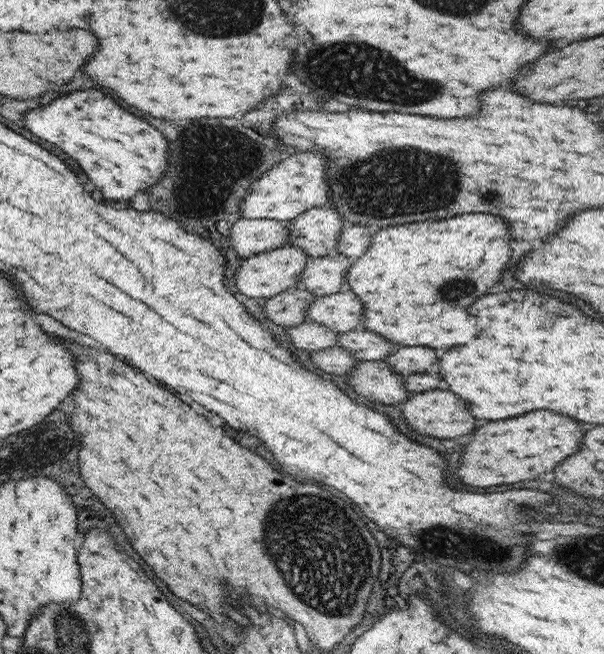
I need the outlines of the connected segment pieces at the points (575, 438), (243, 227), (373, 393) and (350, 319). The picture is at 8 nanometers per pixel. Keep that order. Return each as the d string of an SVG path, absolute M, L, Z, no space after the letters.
M527 412L507 422L489 422L473 432L473 440L463 448L461 468L453 472L453 478L469 486L489 488L499 484L513 484L521 480L533 480L543 472L551 472L561 460L579 450L583 438L581 422L555 412Z
M240 218L231 225L229 244L235 254L249 258L261 252L288 246L288 234L288 221Z
M358 361L351 372L345 374L349 377L349 388L364 396L368 400L376 400L383 405L399 406L410 397L404 387L404 376L395 372L387 363L383 361Z
M351 290L319 296L304 308L304 322L317 323L338 333L361 328L363 303Z

